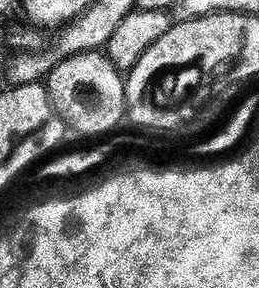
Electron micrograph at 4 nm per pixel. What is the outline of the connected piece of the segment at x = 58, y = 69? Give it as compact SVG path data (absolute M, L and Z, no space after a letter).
M84 50L62 57L54 65L47 75L47 89L60 121L74 129L82 139L92 140L112 135L126 121L125 80L126 75L112 62L108 53Z

